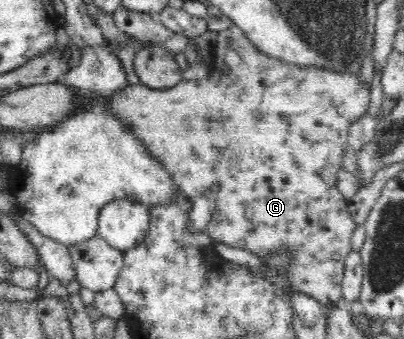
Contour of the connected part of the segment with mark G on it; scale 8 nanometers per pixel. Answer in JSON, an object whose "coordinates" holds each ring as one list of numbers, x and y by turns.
{"coordinates":[[237,25,218,32,217,43,212,47,210,74,197,81,182,80,178,85,168,89,152,89,143,83,128,84,110,99,106,100,106,108,115,115,142,142,148,153,158,160,162,167,171,175,174,184,191,198,200,197,204,192,215,189,215,210,205,234,215,244,221,243,233,248,240,248,255,254,265,260,271,253,286,252,290,258,290,268,286,273,290,282,290,290,315,298,323,307,330,306,342,299,341,284,344,278,344,267,347,256,352,252,351,238,356,230,356,224,347,211,348,200,339,192,336,185,337,173,343,169,343,149,348,142,350,126,369,108,369,85,365,85,359,75,325,70,315,66,297,66,285,63,263,53,253,45]]}

